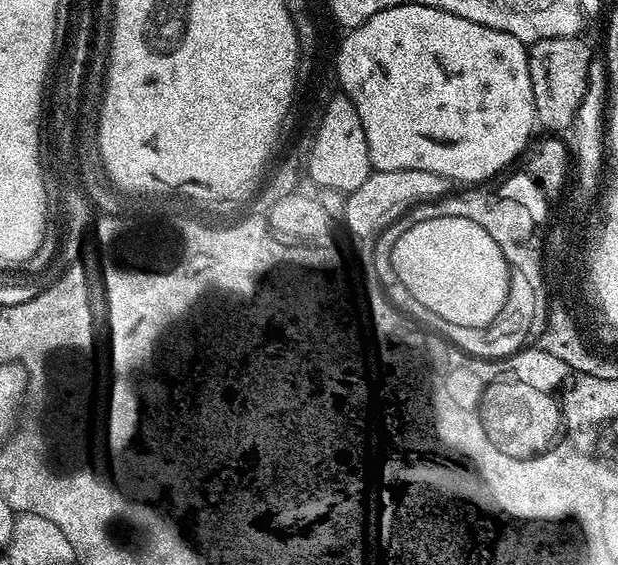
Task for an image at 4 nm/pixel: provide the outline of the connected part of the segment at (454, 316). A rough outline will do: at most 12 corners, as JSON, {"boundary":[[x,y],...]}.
{"boundary":[[481,224],[414,225],[389,257],[431,316],[492,325],[513,283]]}

